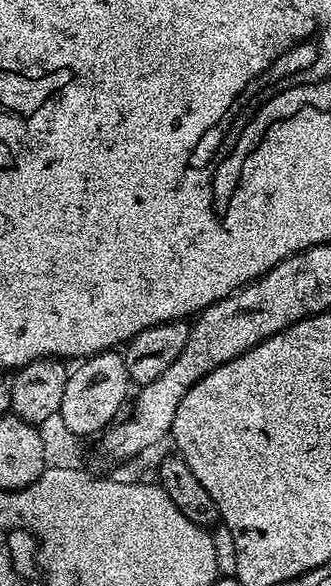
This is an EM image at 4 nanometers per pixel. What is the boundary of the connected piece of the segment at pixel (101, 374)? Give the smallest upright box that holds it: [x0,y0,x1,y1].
[58,351,132,438]

